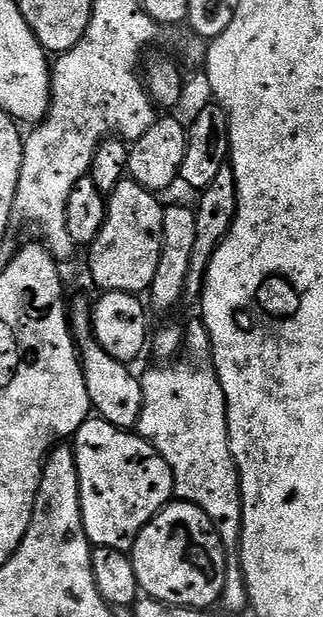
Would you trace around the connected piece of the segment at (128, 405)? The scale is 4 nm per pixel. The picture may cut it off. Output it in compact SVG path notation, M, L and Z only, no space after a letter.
M73 302L72 305L72 332L80 342L80 360L84 383L88 387L88 399L93 412L101 420L112 423L117 429L133 430L140 419L140 411L144 403L142 383L137 376L130 374L129 364L112 359L108 351L100 347L100 343L92 336L92 313L84 302Z

